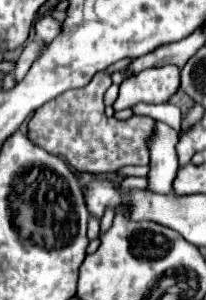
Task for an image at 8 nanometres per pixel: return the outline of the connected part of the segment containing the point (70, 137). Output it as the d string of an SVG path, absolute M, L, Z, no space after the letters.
M96 73L92 81L74 91L66 91L60 97L38 107L28 123L28 139L46 149L50 155L62 157L76 173L114 173L126 165L148 165L146 137L154 131L154 119L132 115L126 121L106 117L102 97L110 87L108 73Z

